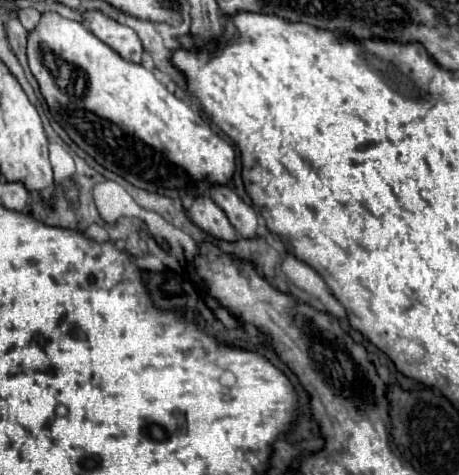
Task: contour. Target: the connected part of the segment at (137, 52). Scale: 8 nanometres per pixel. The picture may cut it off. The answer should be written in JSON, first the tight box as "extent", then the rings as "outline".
{"extent":[81,11,143,63],"outline":[[[83,11],[81,15],[83,15],[85,27],[91,29],[101,41],[105,41],[121,57],[125,57],[127,61],[133,61],[133,63],[141,63],[143,45],[131,27],[121,25],[119,21],[107,17],[101,11]]]}

